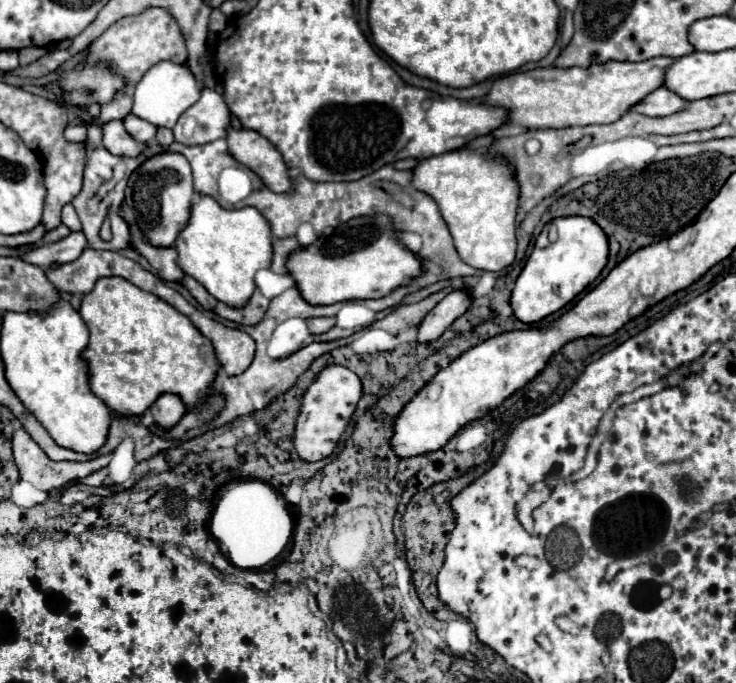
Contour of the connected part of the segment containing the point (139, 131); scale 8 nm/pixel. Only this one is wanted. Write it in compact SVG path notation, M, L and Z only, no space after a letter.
M128 113L128 115L122 119L122 123L124 123L126 131L128 131L136 141L140 141L140 143L148 143L148 141L154 139L154 135L156 135L156 127L154 127L152 123L148 123L148 121L132 115L132 113Z

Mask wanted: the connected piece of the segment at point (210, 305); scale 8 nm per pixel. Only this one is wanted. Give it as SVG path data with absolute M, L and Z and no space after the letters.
M184 275L184 277L180 279L180 283L182 283L190 293L192 293L192 297L194 297L194 299L204 307L204 309L210 309L210 311L214 309L216 299L214 299L214 297L212 297L212 295L210 295L210 293L208 293L208 291L206 291L198 281L196 281L196 279L192 279L190 275Z

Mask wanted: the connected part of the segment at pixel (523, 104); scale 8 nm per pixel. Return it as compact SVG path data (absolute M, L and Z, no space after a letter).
M656 57L642 63L608 61L588 69L532 69L494 79L484 103L488 107L504 107L508 111L506 123L526 129L560 129L574 125L612 123L620 119L640 97L658 89L664 81L664 69L672 65L670 57Z

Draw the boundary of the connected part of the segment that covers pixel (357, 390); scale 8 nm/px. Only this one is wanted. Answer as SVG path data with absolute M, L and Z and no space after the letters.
M326 365L314 377L310 387L302 395L302 405L294 429L294 449L302 461L320 461L334 451L360 397L362 397L362 383L358 375L348 367Z

